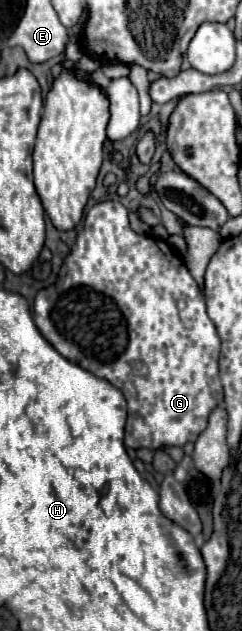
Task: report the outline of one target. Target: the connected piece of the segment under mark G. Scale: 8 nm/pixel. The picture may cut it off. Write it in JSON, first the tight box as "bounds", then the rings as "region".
{"bounds":[33,201,223,451],"region":[[[103,201],[87,211],[83,229],[77,233],[77,241],[63,263],[57,283],[35,295],[33,319],[41,335],[65,359],[123,391],[129,405],[125,445],[155,451],[197,441],[207,427],[211,409],[223,401],[217,367],[221,341],[207,317],[205,299],[183,259],[167,241],[137,235],[129,227],[127,209],[119,201]]]}

